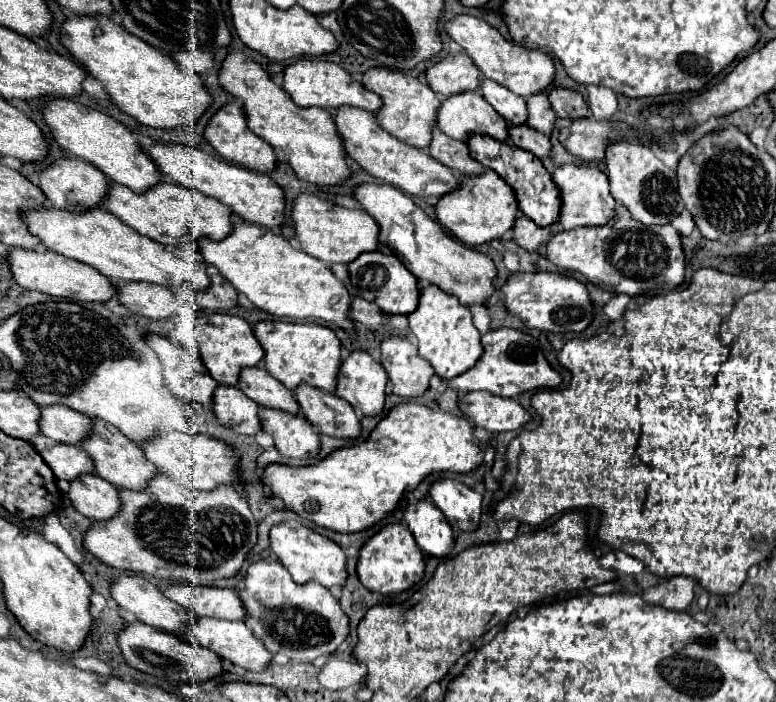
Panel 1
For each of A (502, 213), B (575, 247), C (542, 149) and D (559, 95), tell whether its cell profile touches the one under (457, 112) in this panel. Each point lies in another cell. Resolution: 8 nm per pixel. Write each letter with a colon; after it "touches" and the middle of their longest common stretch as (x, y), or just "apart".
A: apart
B: apart
C: touches (507, 132)
D: apart

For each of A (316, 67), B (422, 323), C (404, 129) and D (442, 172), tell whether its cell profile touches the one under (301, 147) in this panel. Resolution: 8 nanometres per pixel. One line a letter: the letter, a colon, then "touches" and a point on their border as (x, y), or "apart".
A: touches (300, 105)
B: apart
C: apart
D: touches (338, 133)

